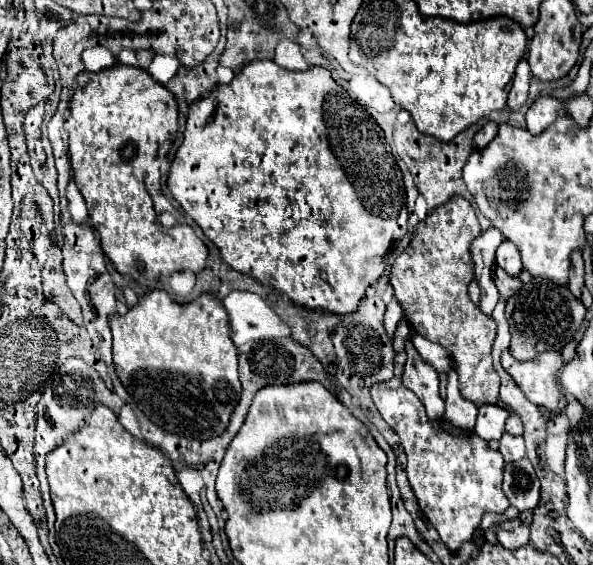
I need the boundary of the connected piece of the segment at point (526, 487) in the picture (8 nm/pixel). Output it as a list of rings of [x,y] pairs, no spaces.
[[[522,458],[514,464],[506,464],[504,494],[508,496],[510,504],[516,506],[520,512],[536,508],[540,500],[540,480],[528,458]]]

